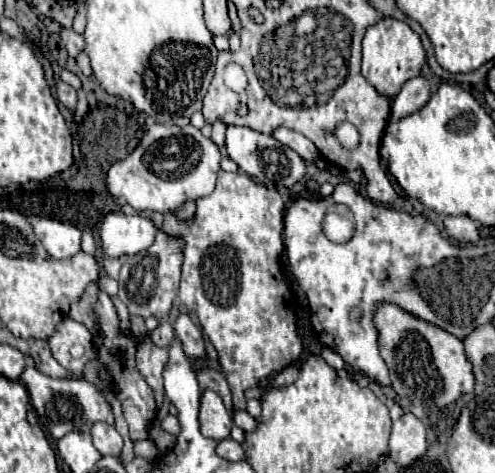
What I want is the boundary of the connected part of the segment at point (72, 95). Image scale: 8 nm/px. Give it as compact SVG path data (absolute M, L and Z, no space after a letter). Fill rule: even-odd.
M55 79L55 87L57 87L57 97L59 97L59 101L61 101L67 109L75 109L77 91L75 91L71 85L63 83L61 79Z

